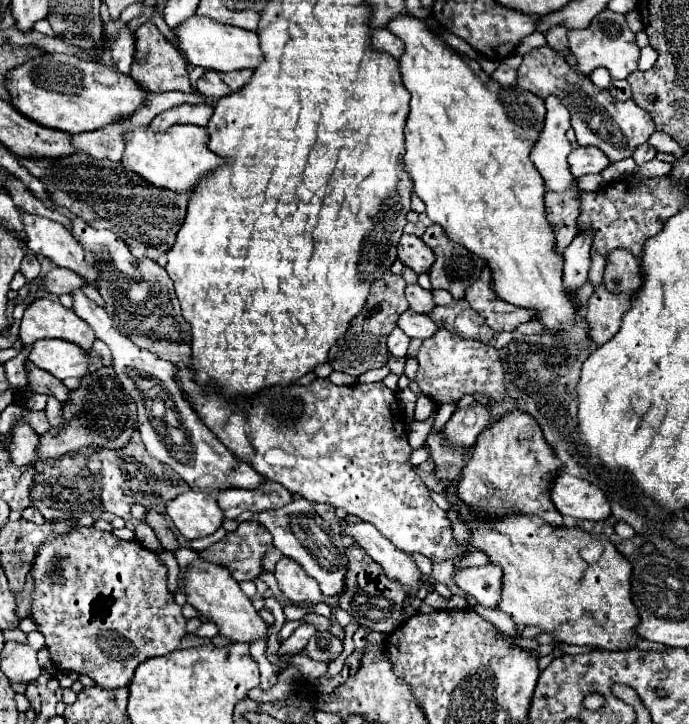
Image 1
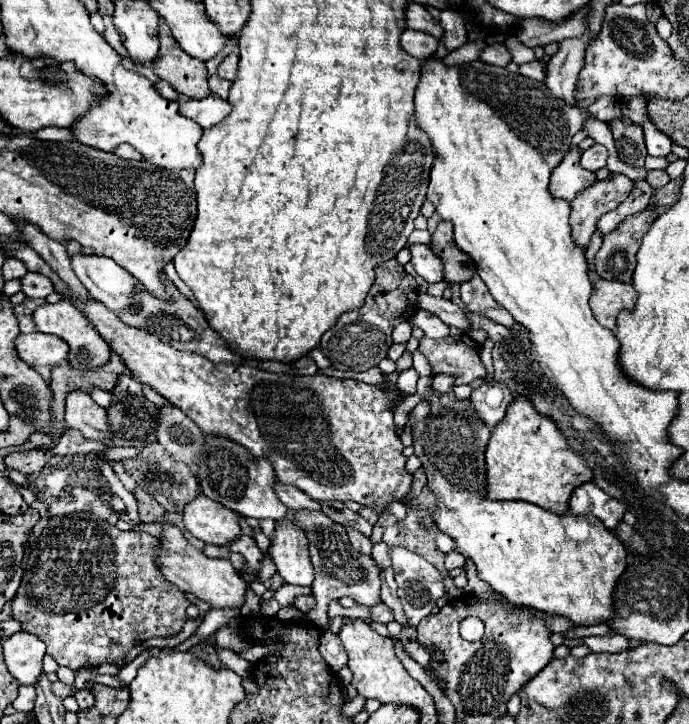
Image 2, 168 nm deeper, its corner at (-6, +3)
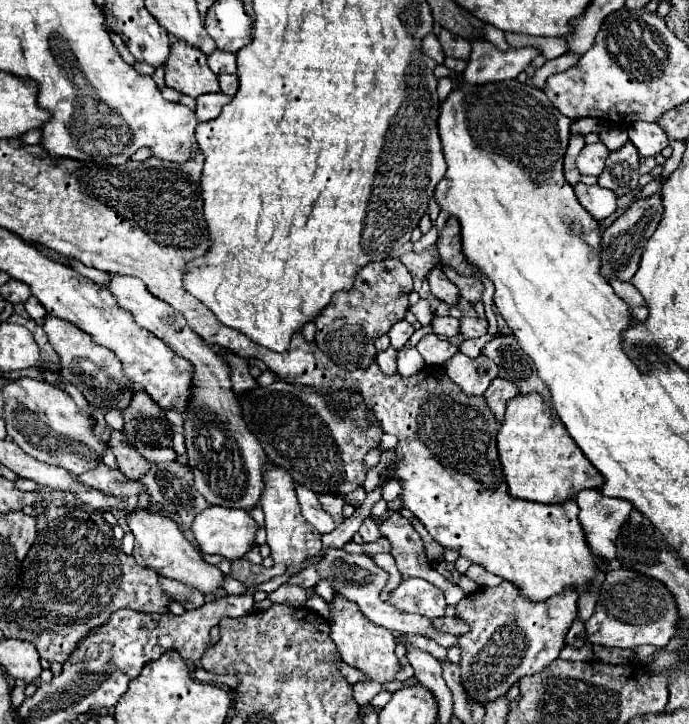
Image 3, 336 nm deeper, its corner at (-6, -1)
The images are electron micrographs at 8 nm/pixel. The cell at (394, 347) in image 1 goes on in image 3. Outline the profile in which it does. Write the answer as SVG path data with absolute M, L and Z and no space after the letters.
M402 320L402 322L398 322L398 324L394 324L392 326L392 330L390 330L390 344L392 344L392 348L396 348L396 350L400 350L406 342L408 342L408 338L414 334L414 328L406 322L406 320Z

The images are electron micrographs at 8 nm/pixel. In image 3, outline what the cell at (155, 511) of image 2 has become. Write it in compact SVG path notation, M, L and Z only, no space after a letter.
M100 462L96 468L80 474L78 480L82 484L96 488L110 496L120 496L120 492L126 492L128 496L140 496L144 492L140 482L134 482L134 480L122 476L122 472L118 468L110 468L104 462Z

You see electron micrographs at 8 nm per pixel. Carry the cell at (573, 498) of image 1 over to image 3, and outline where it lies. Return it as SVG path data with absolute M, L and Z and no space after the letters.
M580 490L574 500L580 508L580 524L584 526L588 544L594 554L602 556L606 562L602 564L602 570L606 570L608 560L616 556L614 540L620 526L630 516L632 504L620 498L606 498L600 490Z

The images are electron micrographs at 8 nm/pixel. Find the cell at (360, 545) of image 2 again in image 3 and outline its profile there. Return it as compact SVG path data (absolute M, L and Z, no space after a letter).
M318 496L320 498L320 504L322 508L334 518L334 524L340 526L346 518L342 514L342 508L344 508L344 498L342 496Z

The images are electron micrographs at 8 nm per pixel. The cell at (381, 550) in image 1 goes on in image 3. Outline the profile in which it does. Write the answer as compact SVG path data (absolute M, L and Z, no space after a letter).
M404 578L398 588L388 594L388 604L406 614L420 614L426 618L444 616L446 610L442 590L422 578Z

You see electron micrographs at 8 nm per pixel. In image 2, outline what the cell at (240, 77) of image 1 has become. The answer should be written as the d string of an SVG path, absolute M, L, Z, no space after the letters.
M232 52L230 56L226 56L220 66L218 66L218 76L226 78L226 80L236 80L236 70L238 70L238 52Z

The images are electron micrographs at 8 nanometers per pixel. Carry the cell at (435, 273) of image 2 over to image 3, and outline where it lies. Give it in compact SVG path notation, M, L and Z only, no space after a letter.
M432 268L426 278L428 278L430 290L432 290L432 294L434 294L436 298L440 298L440 300L444 300L444 302L448 302L448 304L456 304L460 292L458 292L458 288L446 278L446 274L444 274L440 268Z

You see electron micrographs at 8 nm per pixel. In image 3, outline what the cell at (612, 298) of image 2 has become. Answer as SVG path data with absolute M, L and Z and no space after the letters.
M612 280L610 286L614 288L614 292L628 304L632 316L634 316L634 322L642 322L646 320L648 312L646 312L646 304L644 304L644 298L642 294L630 284L630 282L620 282L620 280Z

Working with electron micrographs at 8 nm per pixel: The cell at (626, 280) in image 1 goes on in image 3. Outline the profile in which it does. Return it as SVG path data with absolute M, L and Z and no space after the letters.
M660 194L648 196L648 198L640 198L636 200L620 218L616 218L604 232L602 232L602 268L600 274L606 280L632 280L632 276L638 270L640 264L640 256L644 252L644 244L648 242L648 238L654 234L658 222L662 218L662 200Z

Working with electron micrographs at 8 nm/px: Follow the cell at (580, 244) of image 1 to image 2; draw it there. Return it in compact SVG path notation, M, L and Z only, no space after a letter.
M610 174L606 180L594 182L590 188L578 192L570 202L572 214L572 238L578 246L588 246L590 236L596 230L596 222L602 214L614 210L626 200L632 190L632 180L624 174Z

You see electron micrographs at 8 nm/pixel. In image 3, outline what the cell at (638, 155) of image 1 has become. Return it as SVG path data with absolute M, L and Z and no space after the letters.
M638 122L628 126L630 142L638 148L640 156L656 156L668 146L664 130L654 122Z

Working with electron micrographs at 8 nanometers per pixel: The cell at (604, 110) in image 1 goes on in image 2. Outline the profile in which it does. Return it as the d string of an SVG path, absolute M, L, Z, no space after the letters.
M628 118L616 120L610 124L610 130L614 134L614 144L618 158L634 168L642 168L646 160L646 146L644 146L644 134L640 124L632 124Z

